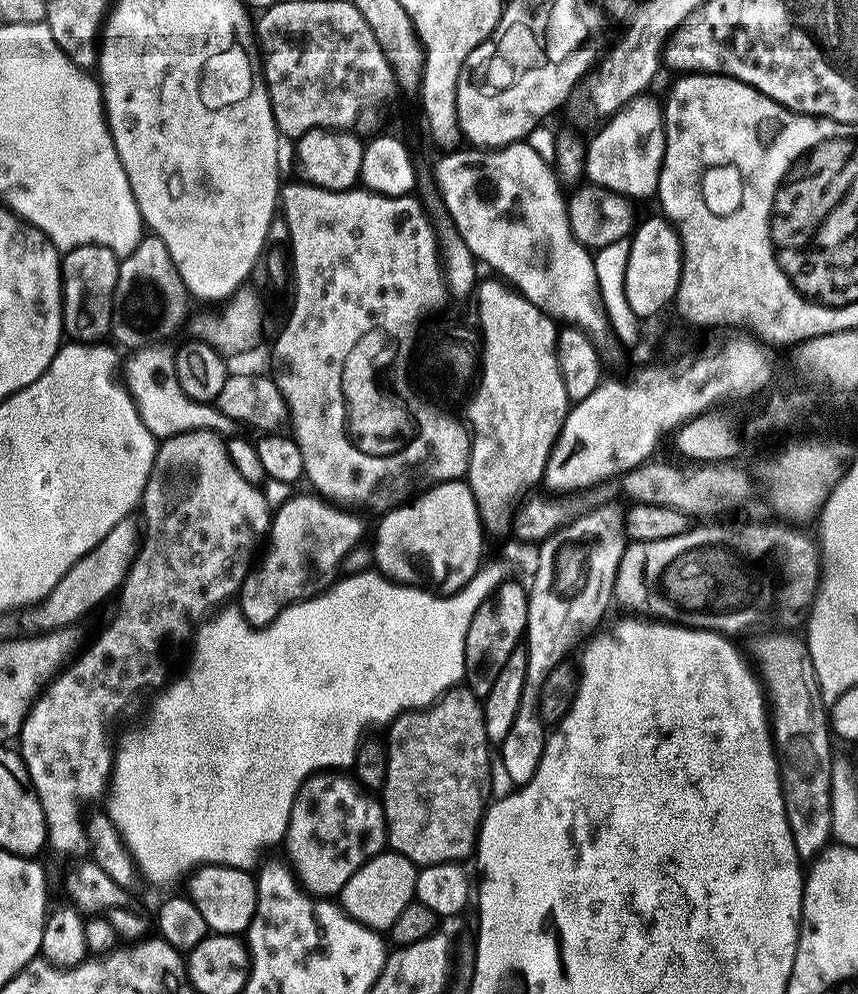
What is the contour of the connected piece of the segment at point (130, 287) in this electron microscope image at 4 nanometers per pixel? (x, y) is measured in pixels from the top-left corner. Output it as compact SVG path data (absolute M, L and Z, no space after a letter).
M145 235L139 246L120 262L114 313L115 343L125 344L125 349L135 350L163 341L160 339L177 326L188 306L188 300L188 287L182 282L176 263L170 258L170 250L166 250L159 236Z

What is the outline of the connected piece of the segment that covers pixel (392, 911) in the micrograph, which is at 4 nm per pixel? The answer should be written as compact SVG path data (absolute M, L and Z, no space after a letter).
M385 850L370 858L342 886L338 903L345 915L373 930L391 930L398 914L416 900L417 865L402 854Z

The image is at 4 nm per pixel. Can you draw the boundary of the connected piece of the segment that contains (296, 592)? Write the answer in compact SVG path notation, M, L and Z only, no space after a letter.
M311 495L292 496L277 512L275 509L270 520L272 541L268 544L268 553L260 568L249 571L239 589L239 607L253 626L268 624L289 604L317 595L333 579L332 571L364 532L359 518L348 513L351 511L319 495Z

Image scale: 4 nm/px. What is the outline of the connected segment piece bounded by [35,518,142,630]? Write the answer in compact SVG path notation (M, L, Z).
M136 518L118 521L114 530L110 530L110 534L106 534L106 538L102 538L102 542L98 542L94 550L90 550L82 559L74 562L70 570L66 570L58 586L54 586L54 590L50 590L47 598L40 602L35 609L37 629L51 630L75 625L80 622L76 620L82 619L87 612L94 611L107 596L115 597L121 591L141 547L141 521L140 524Z

